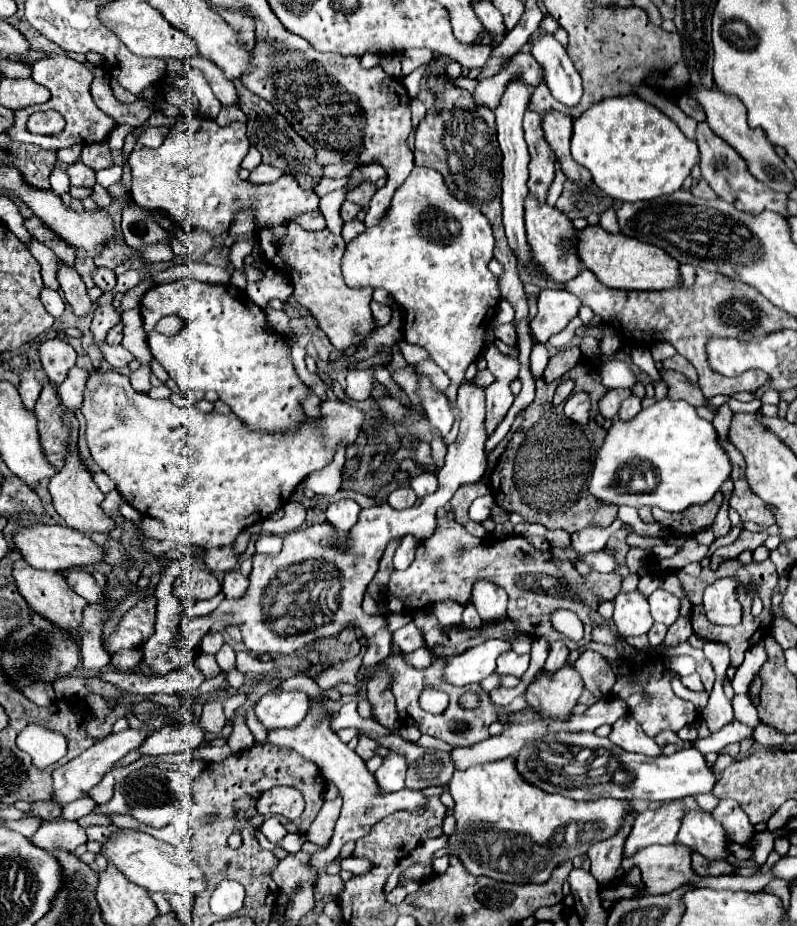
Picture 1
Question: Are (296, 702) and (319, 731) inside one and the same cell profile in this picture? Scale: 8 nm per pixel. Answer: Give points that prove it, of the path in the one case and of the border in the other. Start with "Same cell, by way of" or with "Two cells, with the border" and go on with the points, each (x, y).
Two cells, with the border (268, 731), (278, 731), (279, 729), (293, 730), (296, 728), (306, 717), (311, 701)

